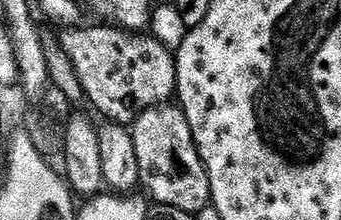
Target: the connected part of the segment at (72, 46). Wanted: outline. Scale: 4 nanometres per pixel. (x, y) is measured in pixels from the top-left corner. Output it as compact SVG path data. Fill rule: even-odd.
M100 26L64 30L60 34L59 47L72 63L88 103L90 101L105 117L104 120L130 126L148 109L139 105L139 97L131 93L131 85L135 85L135 69L131 69L131 61L135 61L139 53L147 53L147 49L161 49L164 45L152 35L123 30L118 26Z

